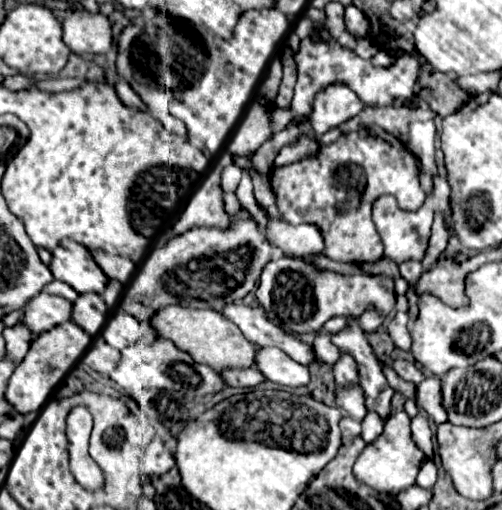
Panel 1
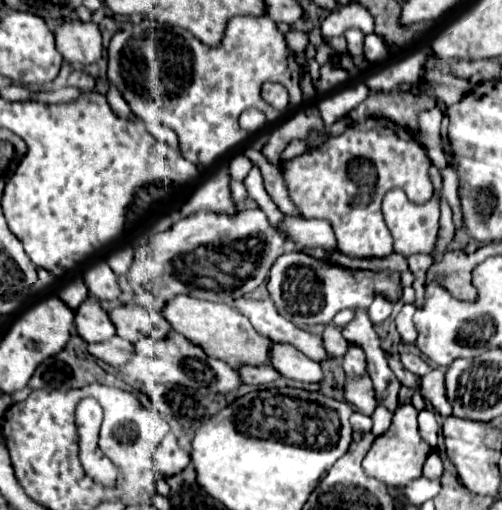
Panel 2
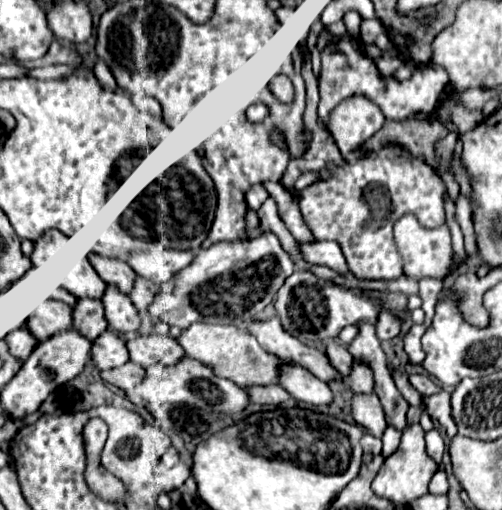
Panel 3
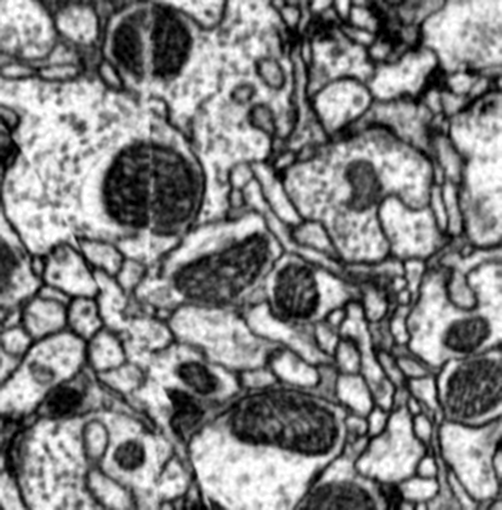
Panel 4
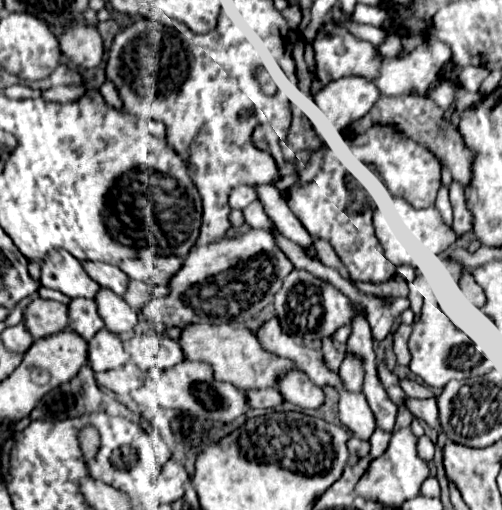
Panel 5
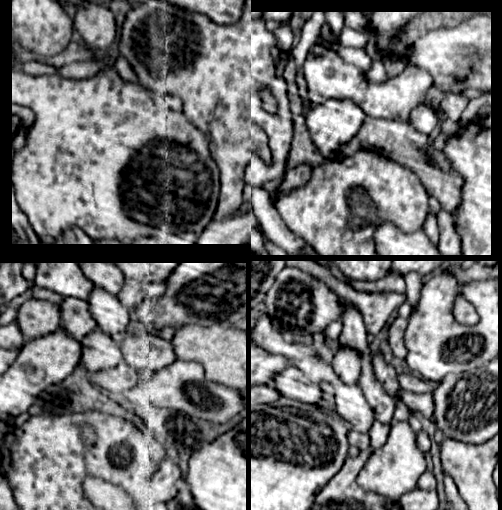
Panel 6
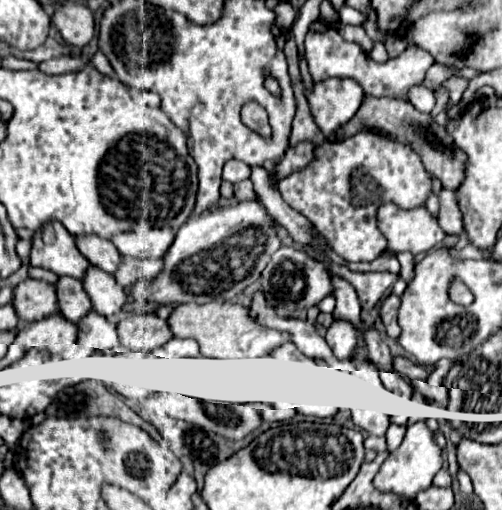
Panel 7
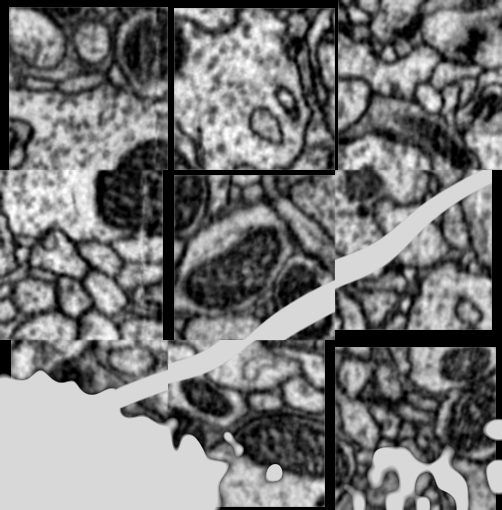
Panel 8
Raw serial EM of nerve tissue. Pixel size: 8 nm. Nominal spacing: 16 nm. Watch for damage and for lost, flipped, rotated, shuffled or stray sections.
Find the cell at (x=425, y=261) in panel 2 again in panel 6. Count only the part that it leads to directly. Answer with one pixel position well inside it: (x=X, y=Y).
(x=413, y=281)

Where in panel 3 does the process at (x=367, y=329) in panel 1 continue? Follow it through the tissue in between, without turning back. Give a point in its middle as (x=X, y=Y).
(x=388, y=328)

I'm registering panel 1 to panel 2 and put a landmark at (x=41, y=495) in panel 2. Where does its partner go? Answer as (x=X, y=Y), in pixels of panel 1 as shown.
(x=34, y=504)

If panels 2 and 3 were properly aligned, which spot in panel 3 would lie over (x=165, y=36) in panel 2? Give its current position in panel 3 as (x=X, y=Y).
(x=153, y=12)

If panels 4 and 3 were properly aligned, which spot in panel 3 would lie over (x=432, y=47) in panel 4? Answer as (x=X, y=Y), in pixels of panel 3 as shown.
(x=443, y=63)

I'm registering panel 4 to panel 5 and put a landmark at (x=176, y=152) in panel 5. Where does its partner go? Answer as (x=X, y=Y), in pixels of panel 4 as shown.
(x=179, y=128)

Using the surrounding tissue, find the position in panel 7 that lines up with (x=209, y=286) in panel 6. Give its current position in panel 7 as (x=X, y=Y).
(x=203, y=262)

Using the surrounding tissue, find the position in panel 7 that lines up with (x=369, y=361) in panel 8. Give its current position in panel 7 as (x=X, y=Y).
(x=357, y=321)

